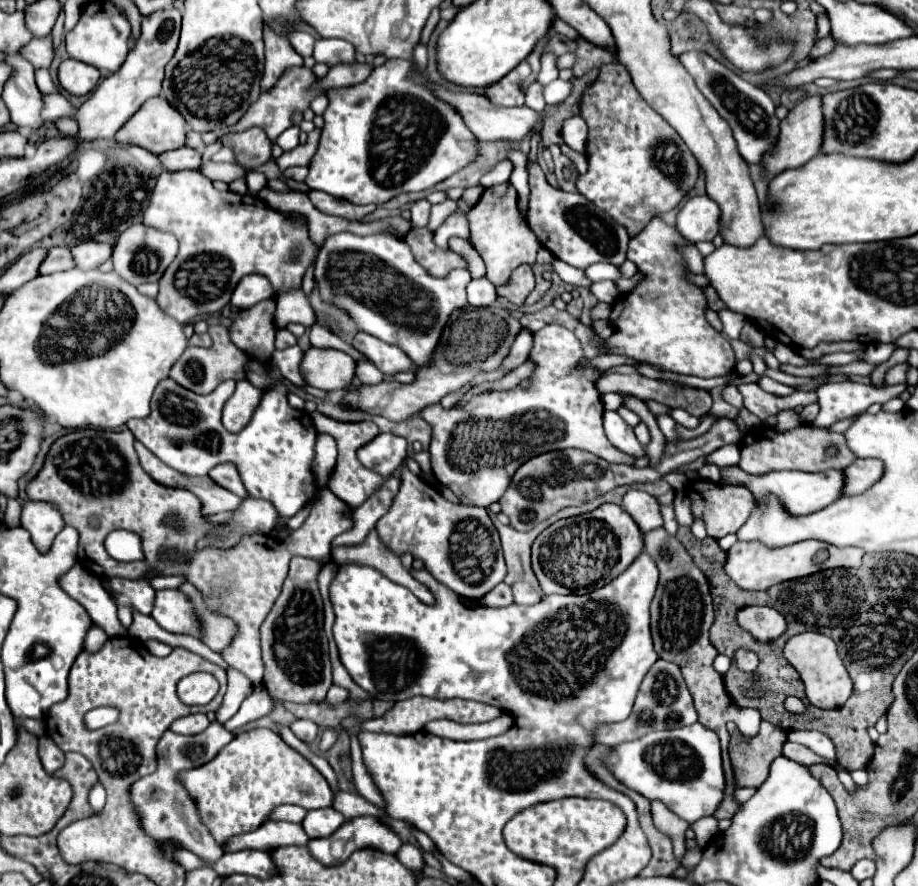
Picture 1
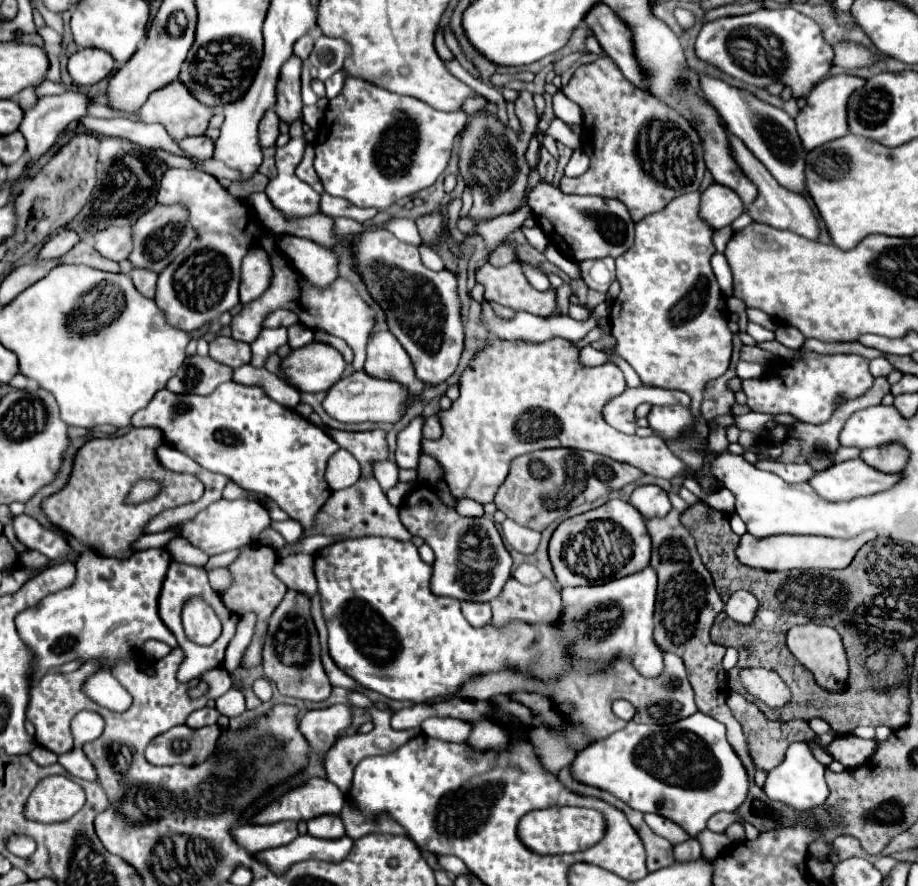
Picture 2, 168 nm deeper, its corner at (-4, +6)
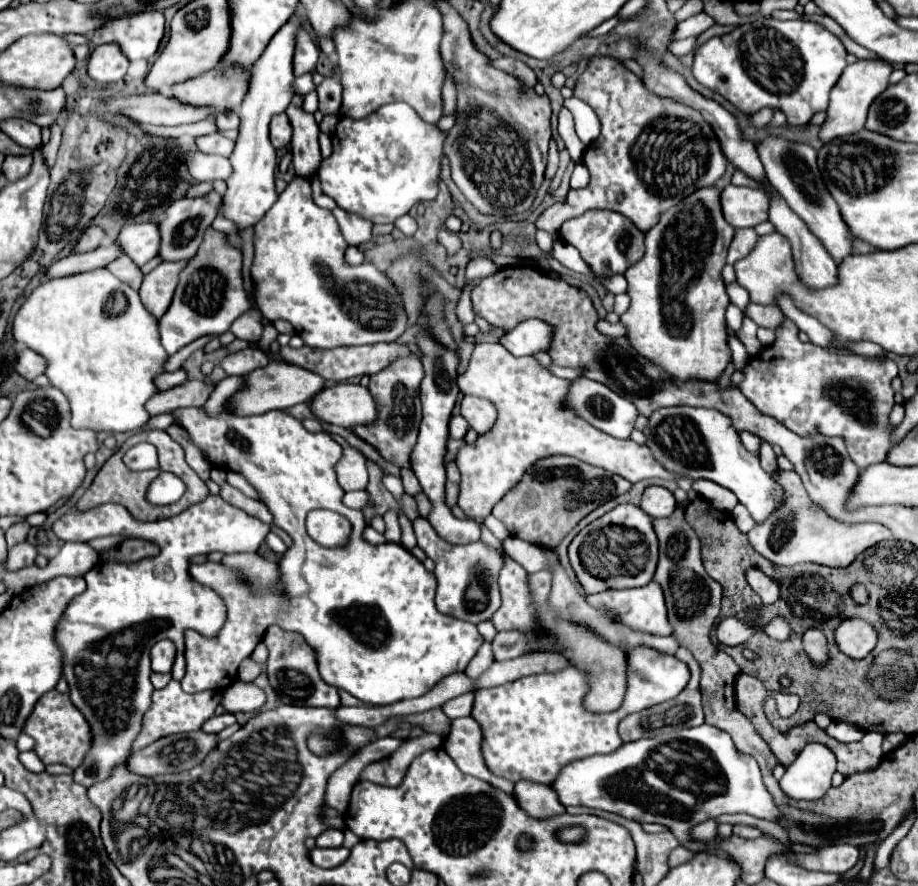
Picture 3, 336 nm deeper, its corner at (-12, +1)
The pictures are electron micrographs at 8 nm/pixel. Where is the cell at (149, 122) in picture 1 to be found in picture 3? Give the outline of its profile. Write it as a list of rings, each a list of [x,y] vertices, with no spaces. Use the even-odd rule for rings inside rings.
[[[215,67],[195,79],[173,85],[171,95],[187,105],[215,109],[215,113],[237,111],[247,91],[247,77],[249,73],[239,67],[229,67],[227,71]]]

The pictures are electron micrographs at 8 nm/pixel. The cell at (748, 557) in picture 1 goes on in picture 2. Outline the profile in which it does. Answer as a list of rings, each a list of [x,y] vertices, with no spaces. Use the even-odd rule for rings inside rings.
[[[863,532],[855,538],[841,540],[841,538],[825,538],[825,536],[769,536],[769,538],[755,538],[751,534],[743,534],[739,548],[737,548],[737,558],[751,566],[751,568],[761,568],[761,570],[793,570],[793,568],[847,568],[851,560],[855,558],[857,550],[877,538],[877,532]]]

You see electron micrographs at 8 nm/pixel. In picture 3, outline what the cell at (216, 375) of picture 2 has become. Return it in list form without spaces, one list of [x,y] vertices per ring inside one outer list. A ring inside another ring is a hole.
[[[187,379],[183,385],[171,387],[151,397],[151,401],[147,401],[147,411],[149,415],[159,415],[179,407],[201,407],[211,397],[213,391],[215,391],[215,385],[205,379],[203,381]]]

